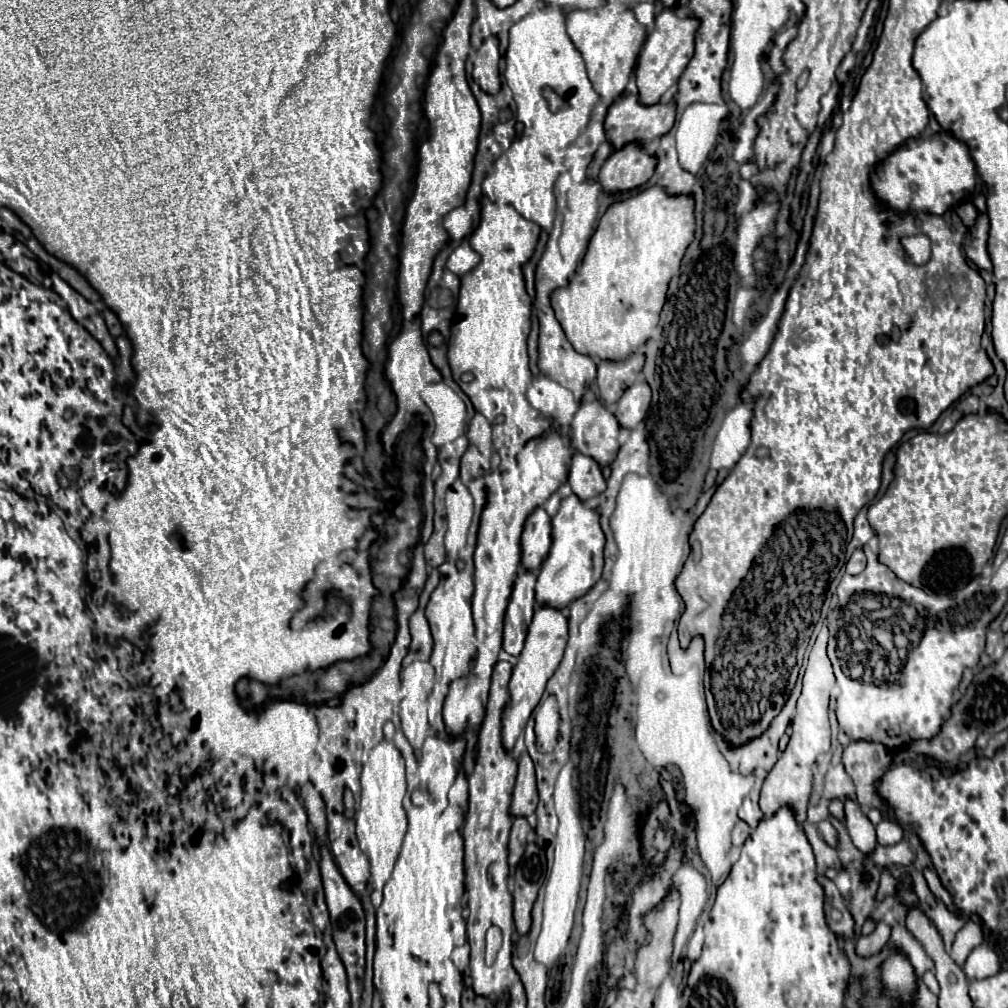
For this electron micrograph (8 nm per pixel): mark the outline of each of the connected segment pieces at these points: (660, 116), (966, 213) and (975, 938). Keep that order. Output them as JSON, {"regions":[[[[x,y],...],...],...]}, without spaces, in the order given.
{"regions":[[[[637,93],[631,95],[623,95],[619,101],[615,101],[609,107],[609,115],[605,117],[605,131],[607,131],[607,139],[611,143],[611,149],[623,147],[625,143],[637,139],[641,143],[649,143],[655,137],[665,135],[675,123],[675,99],[671,99],[669,103],[655,103],[655,105],[645,105],[639,101]]],[[[971,201],[962,203],[956,208],[956,213],[966,227],[971,228],[975,224],[978,211]]],[[[971,929],[971,931],[959,931],[955,937],[955,947],[951,947],[951,959],[961,965],[965,963],[967,955],[983,943],[983,933],[981,929]]]]}

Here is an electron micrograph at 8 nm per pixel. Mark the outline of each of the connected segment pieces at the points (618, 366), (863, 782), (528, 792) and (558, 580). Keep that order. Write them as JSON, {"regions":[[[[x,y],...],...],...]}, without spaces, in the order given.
{"regions":[[[[631,353],[623,361],[601,361],[597,365],[599,399],[611,407],[621,397],[621,391],[639,379],[645,363],[645,353]]],[[[851,743],[843,751],[843,765],[857,787],[869,787],[873,779],[883,779],[889,765],[889,751],[879,743]]],[[[523,751],[519,757],[519,773],[517,773],[517,783],[513,789],[513,801],[511,801],[509,813],[513,817],[529,817],[535,811],[537,801],[539,801],[539,795],[535,787],[533,761],[529,759],[527,751]]],[[[569,495],[561,501],[559,513],[553,517],[553,545],[539,569],[535,599],[541,605],[563,609],[573,599],[579,599],[601,579],[603,571],[603,547],[605,533],[599,525],[597,509],[585,507],[585,503],[577,495]]]]}

